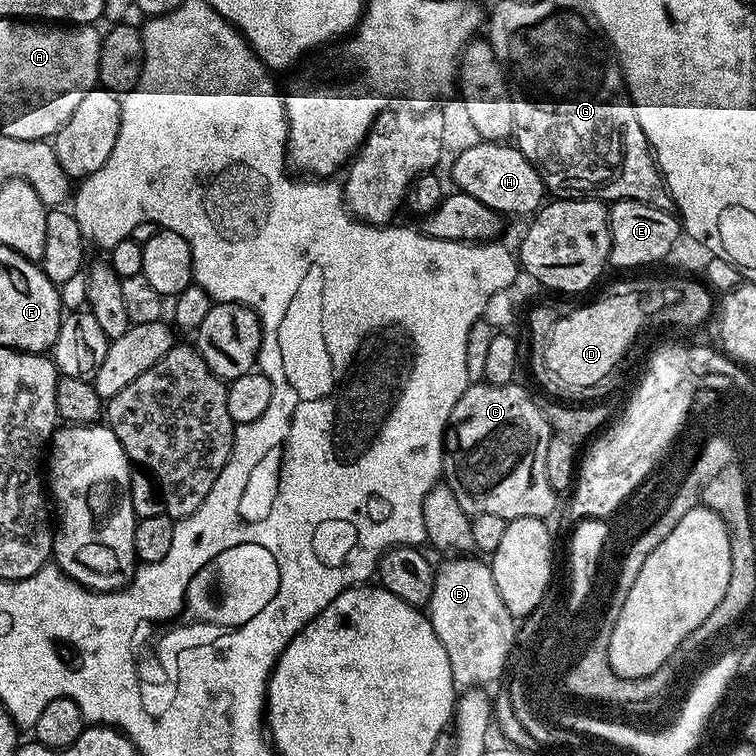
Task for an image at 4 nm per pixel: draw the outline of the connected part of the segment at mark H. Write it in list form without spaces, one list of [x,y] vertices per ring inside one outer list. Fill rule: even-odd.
[[[475,142],[464,148],[452,164],[452,180],[459,191],[478,198],[490,210],[505,217],[531,217],[540,211],[546,200],[544,177],[540,169],[528,161],[526,154],[508,142]]]

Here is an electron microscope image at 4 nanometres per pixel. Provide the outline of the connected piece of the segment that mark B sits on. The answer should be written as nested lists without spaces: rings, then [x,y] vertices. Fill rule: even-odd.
[[[460,554],[448,558],[444,565],[436,568],[436,581],[432,597],[426,605],[426,615],[434,626],[434,634],[438,634],[438,642],[442,642],[442,650],[446,650],[446,658],[450,658],[452,678],[461,689],[467,690],[477,686],[489,686],[496,679],[505,675],[508,659],[516,642],[518,624],[506,610],[506,602],[502,602],[502,594],[498,594],[498,586],[494,586],[494,574],[487,563],[480,560],[468,560],[467,555]]]

